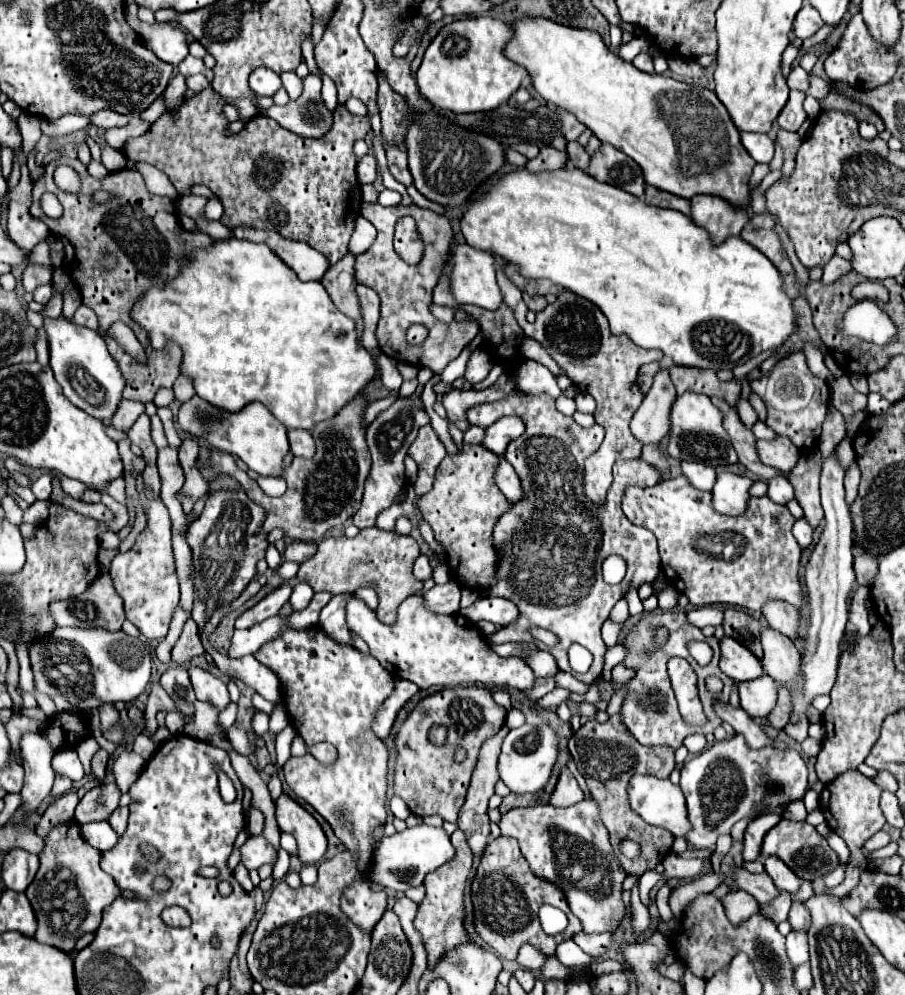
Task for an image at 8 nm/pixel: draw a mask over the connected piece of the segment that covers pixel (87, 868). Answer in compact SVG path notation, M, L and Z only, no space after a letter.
M73 819L59 823L49 831L39 861L41 867L35 881L25 891L37 917L35 939L65 953L73 953L77 939L85 933L93 933L99 927L103 907L107 907L119 895L119 889L115 881L99 867L101 851L83 841L79 835L79 825Z

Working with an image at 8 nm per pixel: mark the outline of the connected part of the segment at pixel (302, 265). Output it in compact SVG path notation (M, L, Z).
M239 225L237 229L233 229L233 235L237 239L267 243L299 275L301 281L321 281L323 273L327 273L327 269L331 267L327 257L323 257L319 251L301 241L285 239L275 231L247 229L247 225Z

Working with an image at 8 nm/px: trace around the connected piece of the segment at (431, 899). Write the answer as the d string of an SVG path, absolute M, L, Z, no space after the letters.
M457 829L451 835L451 843L457 849L457 855L447 863L441 865L439 869L435 869L433 873L429 873L423 881L427 895L425 899L419 903L419 911L415 917L415 929L421 933L425 951L427 951L427 967L433 969L441 957L445 957L445 953L449 953L451 949L455 949L457 945L463 943L473 943L473 939L469 937L467 929L465 929L465 905L463 905L463 897L465 897L465 883L467 877L471 873L471 865L473 865L473 853L471 847L467 845L465 835Z

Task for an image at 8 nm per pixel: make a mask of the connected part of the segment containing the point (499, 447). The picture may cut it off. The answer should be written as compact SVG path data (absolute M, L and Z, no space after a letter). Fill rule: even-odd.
M501 417L485 429L485 439L481 445L491 449L497 455L503 455L509 441L519 437L523 433L523 429L525 429L525 425L523 425L521 417Z

